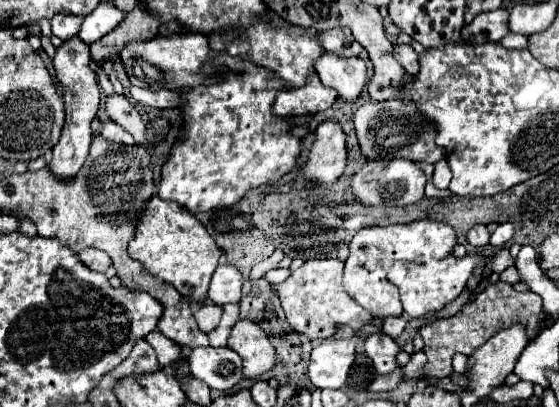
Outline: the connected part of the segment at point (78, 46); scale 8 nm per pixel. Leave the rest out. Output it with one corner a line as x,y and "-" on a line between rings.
72,36
62,42
62,46
56,48
54,56
54,70
58,76
58,82
64,88
64,104
66,104
66,124
62,128
60,142
52,148
54,156
50,162
50,168
56,176
60,178
72,178
82,162
86,160
88,148
90,148
90,138
92,138
92,128
90,122
96,116
98,104
100,104
100,86
96,80
94,70
90,68
90,48
84,44
78,36

